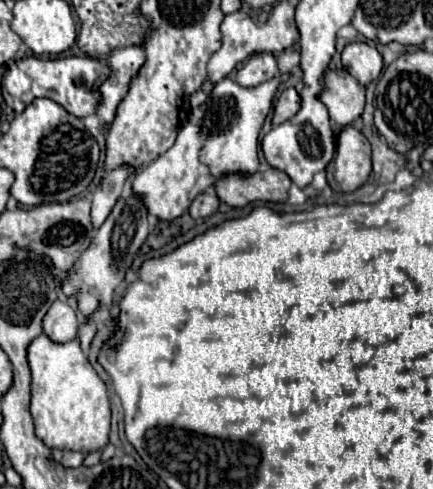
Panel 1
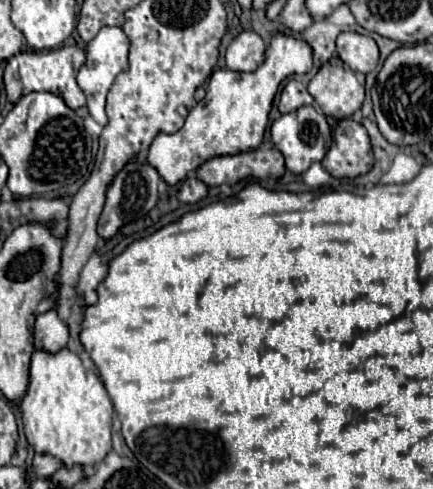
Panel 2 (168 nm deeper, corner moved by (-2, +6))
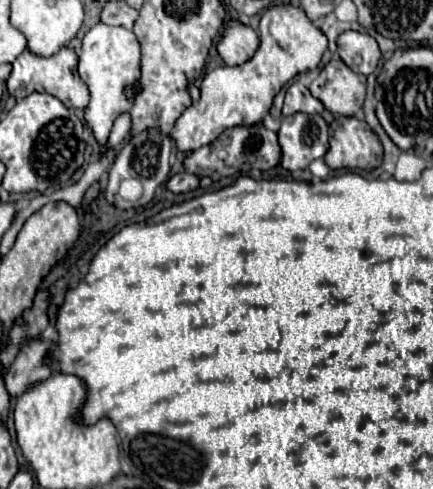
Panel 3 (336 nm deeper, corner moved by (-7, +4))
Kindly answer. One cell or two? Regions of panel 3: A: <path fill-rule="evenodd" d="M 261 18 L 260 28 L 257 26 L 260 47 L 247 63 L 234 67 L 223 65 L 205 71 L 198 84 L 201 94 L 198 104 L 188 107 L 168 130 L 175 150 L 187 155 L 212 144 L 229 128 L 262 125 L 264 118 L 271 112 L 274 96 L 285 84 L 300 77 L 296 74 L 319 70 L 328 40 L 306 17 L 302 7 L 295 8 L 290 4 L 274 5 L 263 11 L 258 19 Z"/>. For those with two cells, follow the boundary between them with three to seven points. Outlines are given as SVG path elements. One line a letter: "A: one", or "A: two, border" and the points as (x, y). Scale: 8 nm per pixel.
A: one

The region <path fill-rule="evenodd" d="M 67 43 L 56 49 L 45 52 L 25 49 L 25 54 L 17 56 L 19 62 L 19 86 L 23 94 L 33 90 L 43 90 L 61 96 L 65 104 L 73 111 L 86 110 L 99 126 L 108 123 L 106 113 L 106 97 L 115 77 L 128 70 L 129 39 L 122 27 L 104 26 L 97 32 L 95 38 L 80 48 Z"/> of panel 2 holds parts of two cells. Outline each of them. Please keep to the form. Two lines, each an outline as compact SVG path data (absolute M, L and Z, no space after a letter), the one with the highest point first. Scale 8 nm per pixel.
M104 26L97 32L95 38L84 44L84 51L86 60L77 72L76 82L85 93L86 114L90 115L99 126L105 127L108 123L106 113L107 93L113 81L115 81L115 77L128 70L129 39L123 32L122 27Z
M67 43L56 49L45 50L45 52L25 49L25 54L17 56L19 62L19 86L23 88L23 94L33 92L33 90L43 90L42 92L51 92L57 96L61 96L65 104L73 111L81 111L79 108L85 109L86 97L81 87L76 82L77 72L79 72L83 63L85 63L86 55L83 46L69 46Z

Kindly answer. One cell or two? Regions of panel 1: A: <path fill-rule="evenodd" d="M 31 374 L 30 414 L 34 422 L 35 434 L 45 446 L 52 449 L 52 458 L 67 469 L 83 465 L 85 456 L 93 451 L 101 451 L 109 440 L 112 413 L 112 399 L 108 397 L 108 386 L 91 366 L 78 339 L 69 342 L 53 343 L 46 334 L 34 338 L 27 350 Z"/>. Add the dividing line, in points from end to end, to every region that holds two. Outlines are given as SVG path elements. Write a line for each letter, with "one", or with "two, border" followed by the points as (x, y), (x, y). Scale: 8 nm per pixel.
A: two, border (52, 449), (73, 449), (83, 451), (86, 454)

